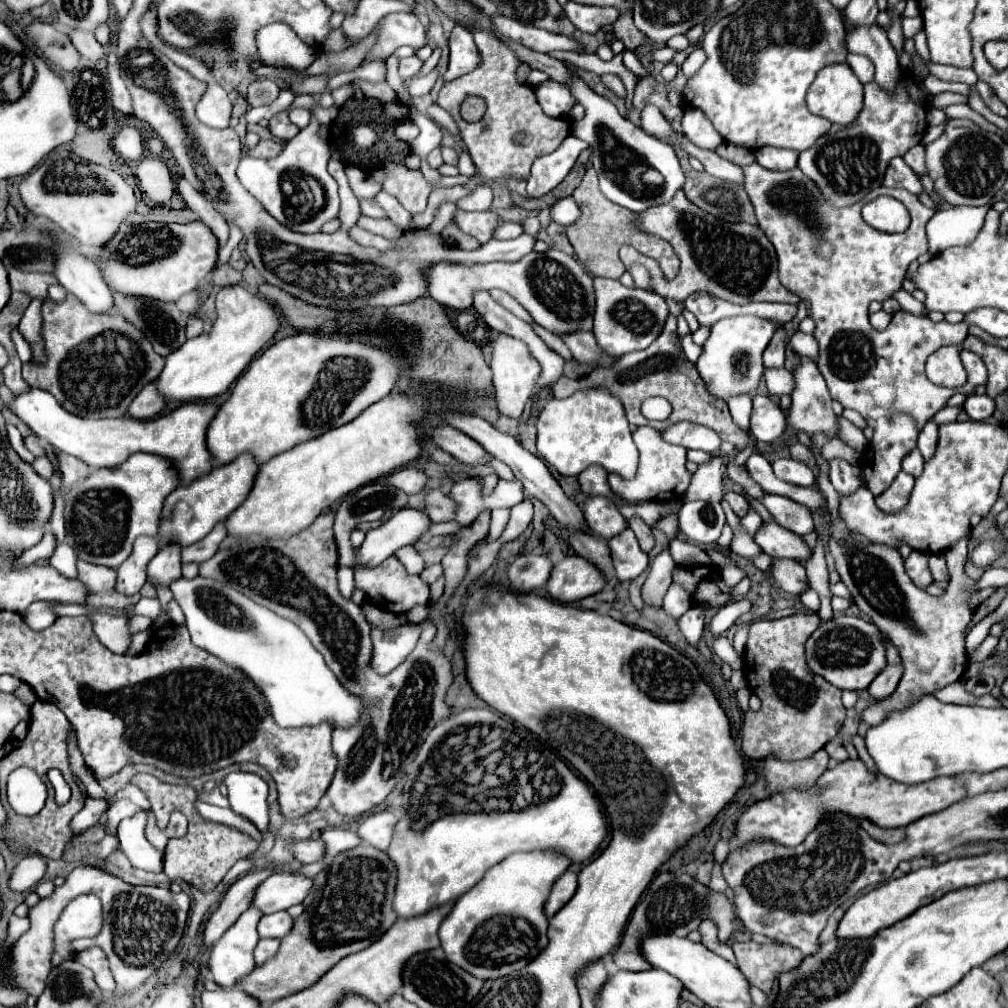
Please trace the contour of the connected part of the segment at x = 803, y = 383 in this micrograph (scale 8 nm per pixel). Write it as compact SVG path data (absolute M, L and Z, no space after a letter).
M799 356L799 366L793 370L793 378L795 378L795 390L791 394L793 404L789 410L789 428L785 432L785 440L789 440L797 430L807 432L809 436L815 432L837 436L837 416L831 410L831 396L827 384L823 382L823 376L819 374L817 364L807 356Z

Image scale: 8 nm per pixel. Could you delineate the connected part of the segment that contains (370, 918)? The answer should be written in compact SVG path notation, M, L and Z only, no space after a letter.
M361 844L357 848L337 854L333 864L321 870L313 878L313 886L307 898L303 900L305 910L295 920L291 932L281 940L279 952L241 980L243 992L247 992L251 998L255 998L261 1004L267 1004L267 1002L271 1004L275 1000L287 998L291 994L297 994L313 986L331 966L335 966L335 962L339 962L341 958L353 952L367 948L371 942L379 940L395 924L397 918L395 918L395 912L391 910L393 892L395 892L395 864L387 858L385 852Z

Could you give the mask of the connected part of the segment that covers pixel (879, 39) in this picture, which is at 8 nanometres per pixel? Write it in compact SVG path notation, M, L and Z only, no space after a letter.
M877 24L845 26L845 46L849 54L867 56L875 64L875 82L885 90L893 90L899 80L897 54L887 40L887 32Z

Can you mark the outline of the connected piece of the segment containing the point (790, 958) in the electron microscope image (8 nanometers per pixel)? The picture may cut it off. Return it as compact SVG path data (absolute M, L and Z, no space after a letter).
M735 942L733 952L737 966L751 986L765 992L765 986L773 986L781 972L793 970L803 960L803 954L789 944L769 942Z

